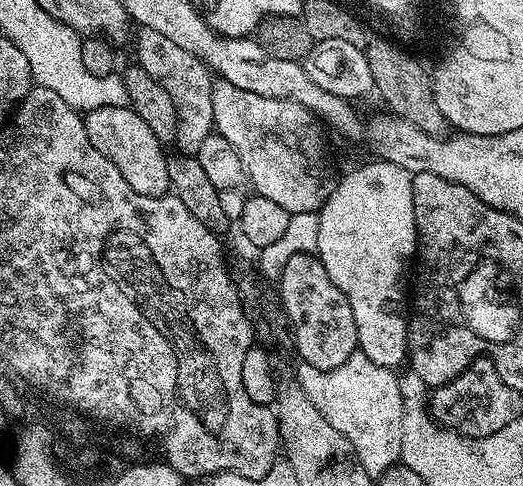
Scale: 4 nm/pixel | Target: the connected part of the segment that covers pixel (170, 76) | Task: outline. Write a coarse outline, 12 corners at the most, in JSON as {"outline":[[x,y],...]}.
{"outline":[[134,33],[138,67],[177,106],[174,147],[213,135],[213,73],[165,34]]}

